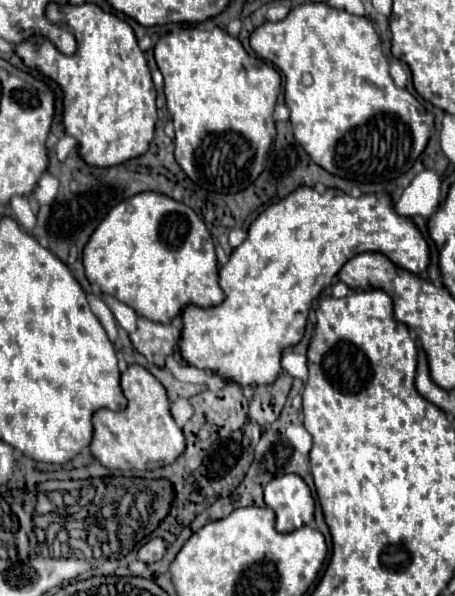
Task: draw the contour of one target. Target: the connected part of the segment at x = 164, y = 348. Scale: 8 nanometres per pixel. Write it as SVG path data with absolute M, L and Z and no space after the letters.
M139 317L137 329L129 335L133 347L153 365L163 367L165 357L175 351L179 329L171 323L153 323L145 317Z

